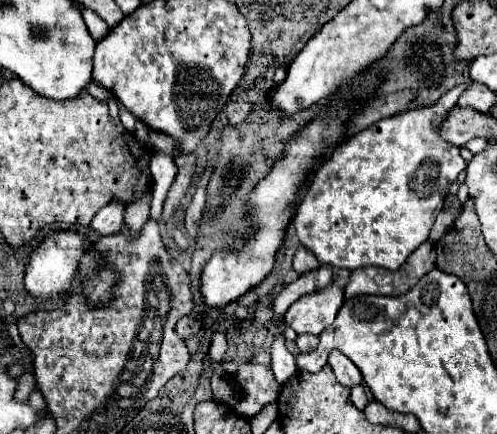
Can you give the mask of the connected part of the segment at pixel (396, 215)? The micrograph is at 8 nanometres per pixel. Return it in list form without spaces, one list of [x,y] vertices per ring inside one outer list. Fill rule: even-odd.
[[[460,84],[430,108],[410,108],[398,116],[376,122],[374,126],[350,136],[346,142],[334,148],[330,158],[318,166],[306,194],[298,202],[292,224],[302,246],[310,250],[320,264],[348,270],[362,266],[398,270],[408,260],[410,252],[428,240],[430,228],[444,206],[444,196],[448,194],[450,184],[466,168],[460,148],[442,140],[434,126],[438,126],[446,112],[456,106],[458,96],[464,90],[466,84]]]

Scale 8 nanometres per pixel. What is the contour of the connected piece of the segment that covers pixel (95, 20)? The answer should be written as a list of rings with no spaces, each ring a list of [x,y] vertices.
[[[82,8],[82,16],[84,16],[84,22],[86,22],[88,30],[90,30],[90,36],[92,36],[96,42],[108,34],[110,28],[106,26],[106,22],[104,22],[98,14],[94,14],[94,12],[88,10],[88,8]]]

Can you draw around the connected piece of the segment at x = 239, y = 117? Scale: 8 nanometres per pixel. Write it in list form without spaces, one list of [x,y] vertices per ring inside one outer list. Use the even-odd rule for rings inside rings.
[[[240,100],[240,102],[230,102],[228,106],[226,106],[226,112],[228,112],[228,118],[230,118],[230,124],[240,124],[246,116],[248,116],[248,112],[250,112],[250,104],[248,102],[244,102],[244,100]]]

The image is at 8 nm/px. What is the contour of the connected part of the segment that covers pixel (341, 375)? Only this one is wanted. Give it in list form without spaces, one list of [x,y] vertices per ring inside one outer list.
[[[332,350],[330,356],[328,356],[328,364],[332,366],[334,374],[336,374],[336,380],[344,386],[356,386],[356,384],[362,384],[362,374],[360,370],[338,350]]]

